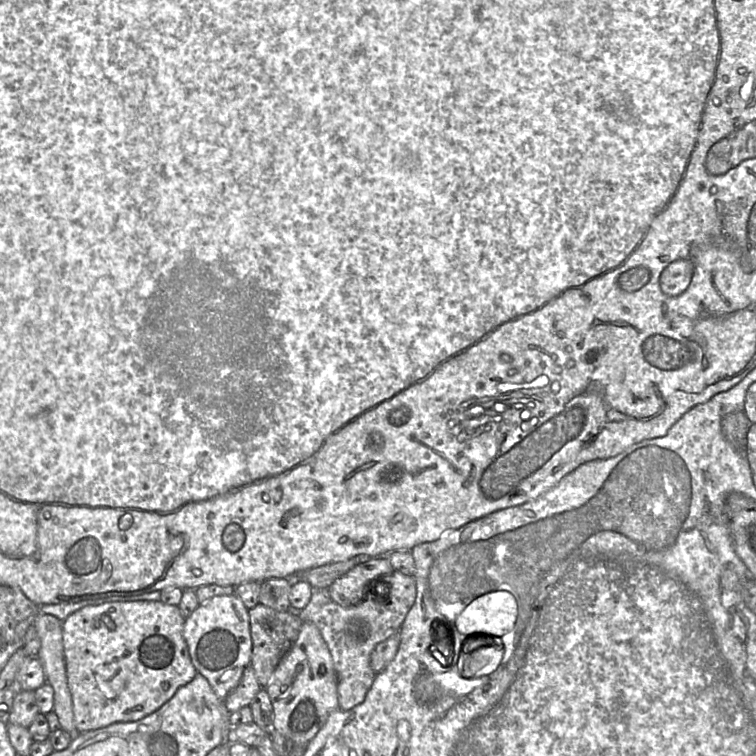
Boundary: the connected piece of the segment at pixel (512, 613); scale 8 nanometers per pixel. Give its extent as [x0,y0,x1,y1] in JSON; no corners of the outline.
[454,591,517,637]

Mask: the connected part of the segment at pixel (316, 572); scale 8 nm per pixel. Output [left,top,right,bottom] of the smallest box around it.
[299,556,370,590]

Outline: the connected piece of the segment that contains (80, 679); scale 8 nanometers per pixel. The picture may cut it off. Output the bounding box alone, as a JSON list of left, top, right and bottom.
[62,600,197,733]

